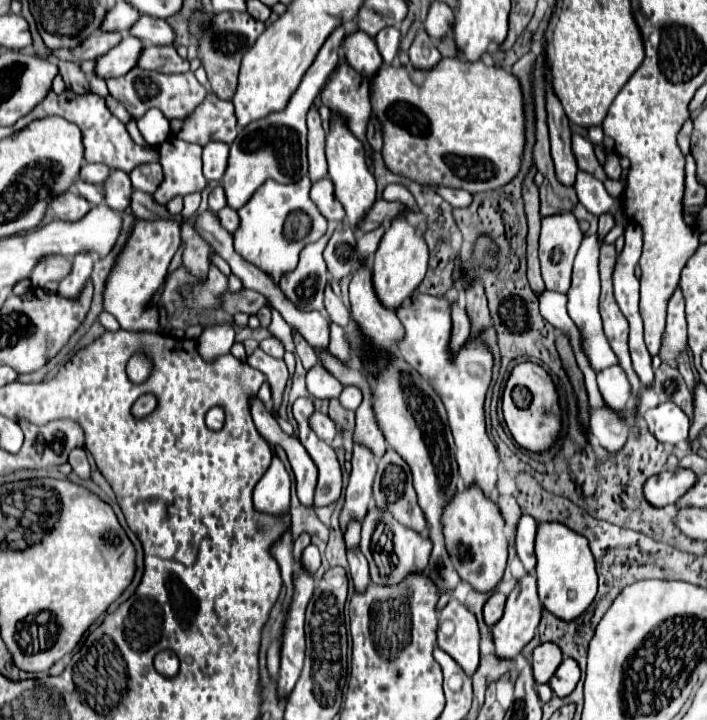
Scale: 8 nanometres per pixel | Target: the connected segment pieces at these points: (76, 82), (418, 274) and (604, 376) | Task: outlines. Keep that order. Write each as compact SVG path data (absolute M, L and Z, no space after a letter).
M57 64L57 66L59 66L59 74L61 74L67 90L73 90L75 94L87 94L89 92L89 80L79 70L77 64Z
M399 216L395 222L391 222L389 230L385 232L379 250L375 252L373 258L373 268L371 268L371 280L373 280L373 290L377 300L389 308L397 310L405 298L411 296L413 290L421 284L425 272L427 272L427 260L429 260L429 250L423 240L423 236L415 234L415 226L407 222L405 216Z
M611 366L605 372L597 374L597 384L603 400L611 408L625 408L631 400L629 396L629 380L619 366Z

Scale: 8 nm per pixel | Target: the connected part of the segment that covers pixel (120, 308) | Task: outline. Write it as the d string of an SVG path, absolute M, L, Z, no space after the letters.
M139 220L129 236L125 248L117 256L103 290L103 310L113 314L121 328L143 330L143 332L163 332L159 326L157 306L147 308L153 294L165 280L167 266L179 248L181 224L177 220Z

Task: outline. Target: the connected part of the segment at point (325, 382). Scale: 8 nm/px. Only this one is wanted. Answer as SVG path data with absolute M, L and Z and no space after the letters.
M315 364L307 372L307 390L313 398L339 398L343 384L321 364Z

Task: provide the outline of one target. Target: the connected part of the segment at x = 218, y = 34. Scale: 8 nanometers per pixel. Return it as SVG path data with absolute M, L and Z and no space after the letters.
M203 6L195 8L189 18L189 32L197 38L199 46L199 60L201 66L207 72L209 84L213 94L217 94L221 100L231 100L237 88L237 74L239 64L245 52L255 44L259 34L265 30L265 24L251 18L247 12L219 12L207 10Z

